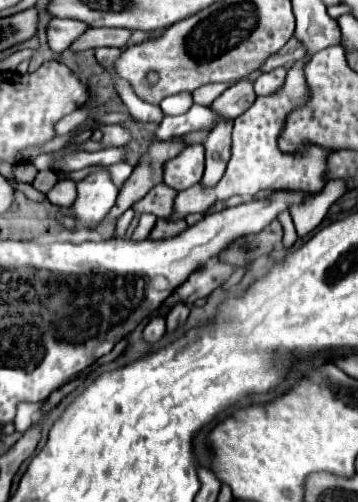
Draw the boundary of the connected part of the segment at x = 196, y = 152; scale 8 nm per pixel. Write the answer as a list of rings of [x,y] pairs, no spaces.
[[[188,145],[176,157],[164,163],[164,183],[182,191],[202,179],[204,173],[204,147]]]

